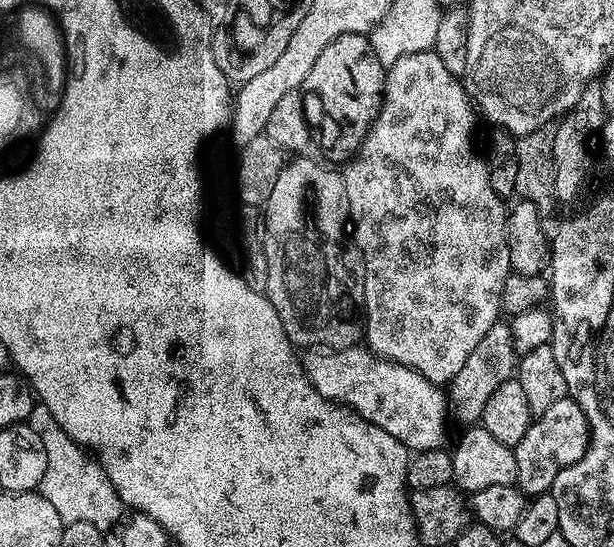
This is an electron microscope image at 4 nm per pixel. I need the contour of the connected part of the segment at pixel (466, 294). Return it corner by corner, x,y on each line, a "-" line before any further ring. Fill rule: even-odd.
433,51
406,53
396,59
394,65
386,70
386,92
382,94
382,106
366,133
360,148
354,150
346,166
341,166
342,182
346,188
346,207
348,221
352,226
352,241
360,254
360,280
364,287
364,341
370,352
395,361
404,367
414,369
424,379
442,387
451,382
460,372
465,359
475,350
477,343
489,329
500,321
502,313
502,292
508,276
507,266
498,258
498,245
506,240
506,219
508,209
503,198
498,197
489,183
489,171
483,154
474,150
474,117
476,106
466,86

